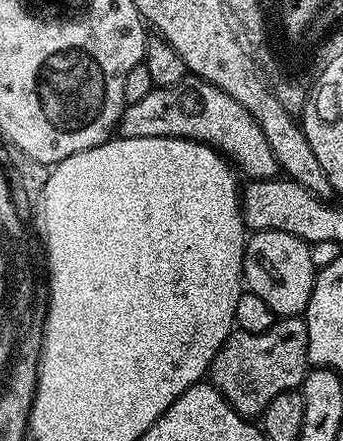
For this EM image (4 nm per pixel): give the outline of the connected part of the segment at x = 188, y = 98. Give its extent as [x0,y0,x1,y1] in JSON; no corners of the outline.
[117,76,279,180]

